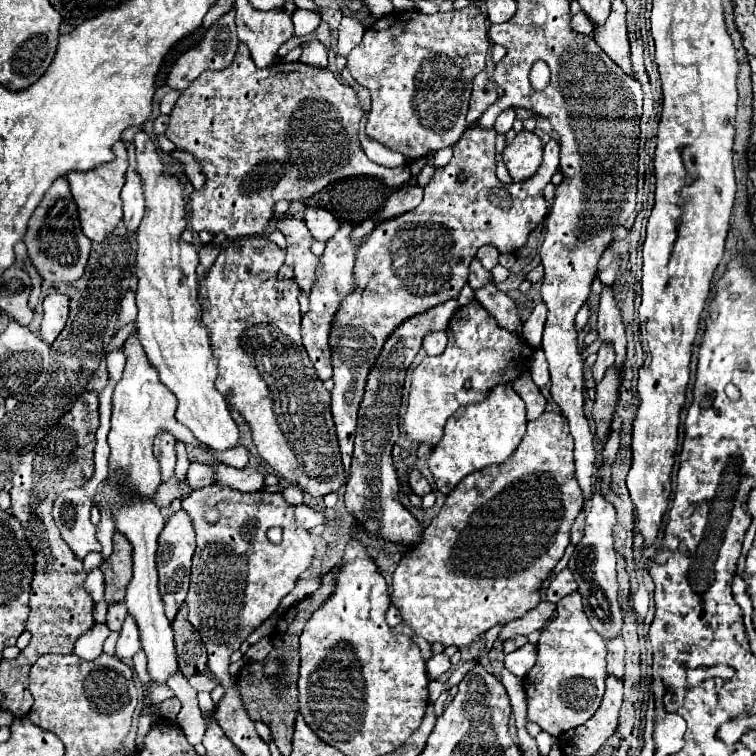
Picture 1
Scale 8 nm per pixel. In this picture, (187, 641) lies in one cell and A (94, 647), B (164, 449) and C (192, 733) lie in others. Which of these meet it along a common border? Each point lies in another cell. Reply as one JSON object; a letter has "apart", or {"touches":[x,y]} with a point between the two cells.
{"A":"apart","B":"apart","C":{"touches":[182,673]}}

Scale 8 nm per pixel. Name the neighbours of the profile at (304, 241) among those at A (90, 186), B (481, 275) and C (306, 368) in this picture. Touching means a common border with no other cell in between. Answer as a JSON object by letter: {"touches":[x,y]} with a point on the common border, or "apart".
{"A":"apart","B":"apart","C":{"touches":[297,284]}}

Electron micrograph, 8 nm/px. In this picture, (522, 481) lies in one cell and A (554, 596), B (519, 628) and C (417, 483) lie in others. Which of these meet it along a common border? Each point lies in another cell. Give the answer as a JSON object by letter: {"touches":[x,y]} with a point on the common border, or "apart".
{"A":{"touches":[544,586]},"B":{"touches":[526,612]},"C":"apart"}

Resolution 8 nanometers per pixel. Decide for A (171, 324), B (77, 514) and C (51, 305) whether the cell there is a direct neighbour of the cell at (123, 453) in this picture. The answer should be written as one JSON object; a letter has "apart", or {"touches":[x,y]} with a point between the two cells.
{"A":{"touches":[167,389]},"B":{"touches":[110,411]},"C":"apart"}

